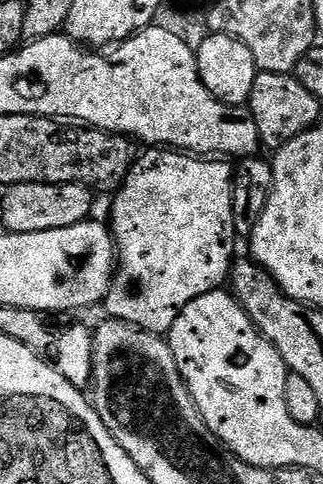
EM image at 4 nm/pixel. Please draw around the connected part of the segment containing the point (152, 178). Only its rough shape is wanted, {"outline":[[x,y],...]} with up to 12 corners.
{"outline":[[150,149],[108,227],[111,319],[169,332],[235,262],[234,167]]}

